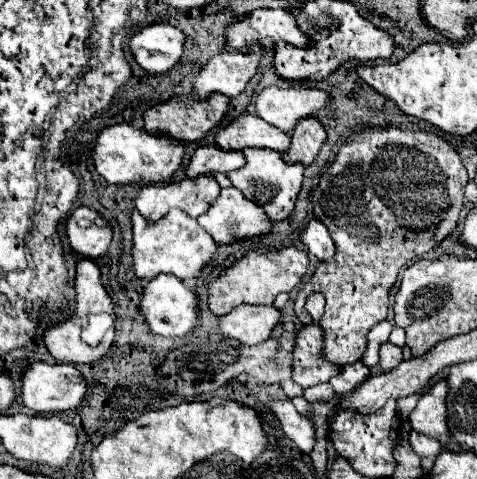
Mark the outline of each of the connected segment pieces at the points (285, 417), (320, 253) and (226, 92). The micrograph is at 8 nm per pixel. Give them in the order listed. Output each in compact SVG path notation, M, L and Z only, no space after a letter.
M273 400L269 408L279 418L283 432L299 446L303 454L309 454L313 450L313 444L317 442L313 432L313 420L301 416L289 400Z
M311 220L305 226L305 230L301 232L301 242L307 246L307 250L311 254L315 254L323 262L331 260L337 250L333 244L333 238L329 236L329 230L319 220Z
M255 44L247 54L223 52L213 56L195 78L195 96L199 100L205 100L213 92L227 98L239 96L255 76L261 56L263 48L259 44Z

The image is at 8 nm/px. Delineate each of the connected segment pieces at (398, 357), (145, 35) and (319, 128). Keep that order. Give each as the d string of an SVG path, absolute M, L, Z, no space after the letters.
M385 342L381 344L381 368L387 372L387 370L393 370L397 368L397 364L403 362L403 354L401 354L401 348L391 344L391 342Z
M151 24L129 40L135 60L147 72L169 72L181 62L185 50L185 34L171 24Z
M305 118L293 130L291 146L289 150L283 152L283 160L287 164L297 162L303 166L311 166L325 142L327 142L327 132L323 124L315 118Z

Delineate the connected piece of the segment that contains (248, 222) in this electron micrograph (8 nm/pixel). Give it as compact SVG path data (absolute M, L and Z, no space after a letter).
M223 188L221 196L211 204L211 208L197 218L197 222L219 242L219 244L235 244L239 240L253 240L271 232L273 222L265 216L265 210L259 204L247 200L237 188Z

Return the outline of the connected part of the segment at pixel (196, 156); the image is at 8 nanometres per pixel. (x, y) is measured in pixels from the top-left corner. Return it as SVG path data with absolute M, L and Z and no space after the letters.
M199 146L187 164L187 176L195 180L197 176L203 174L213 174L213 172L227 174L243 166L245 166L243 152L223 152L217 146Z

